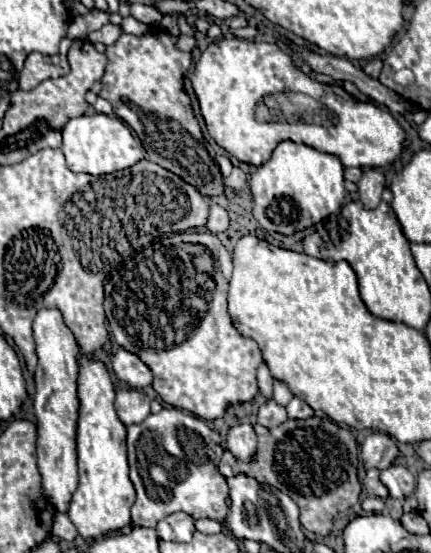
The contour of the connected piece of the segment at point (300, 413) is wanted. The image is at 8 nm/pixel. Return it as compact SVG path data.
M293 396L291 402L287 404L287 414L289 414L289 418L311 418L313 410L311 410L311 406L307 402Z

